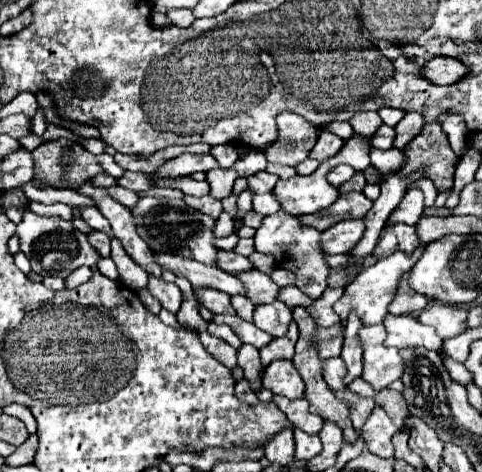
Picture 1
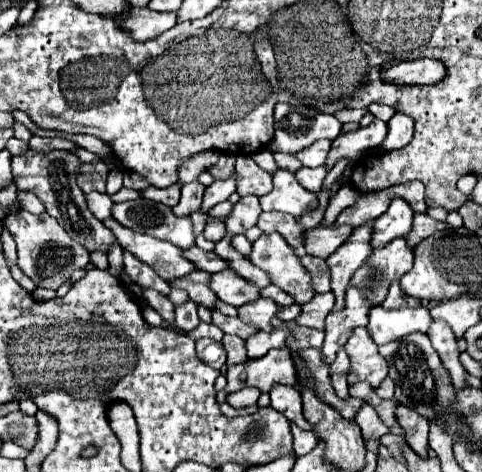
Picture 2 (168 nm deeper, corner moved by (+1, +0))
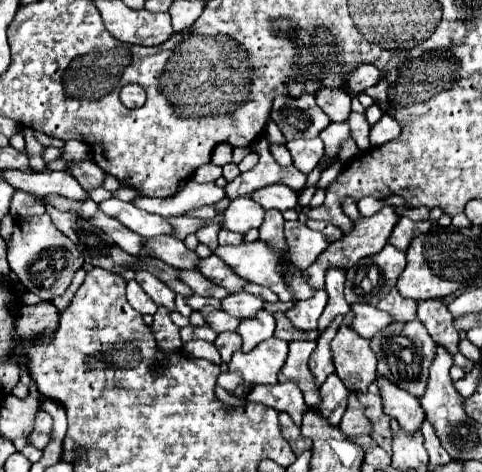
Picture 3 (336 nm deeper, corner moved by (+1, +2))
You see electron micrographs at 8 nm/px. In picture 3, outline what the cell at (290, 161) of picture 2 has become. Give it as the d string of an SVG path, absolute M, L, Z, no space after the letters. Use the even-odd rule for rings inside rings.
M268 121L266 131L264 131L264 137L266 137L270 143L280 143L280 145L286 145L284 135L280 133L280 129L278 129L278 127L276 127L272 121Z

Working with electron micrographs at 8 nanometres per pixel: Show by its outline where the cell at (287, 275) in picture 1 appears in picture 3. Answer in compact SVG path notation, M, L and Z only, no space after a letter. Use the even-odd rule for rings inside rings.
M214 253L208 259L202 259L200 261L200 271L202 271L202 275L208 275L208 279L212 279L214 283L220 283L222 287L228 287L228 291L232 291L232 293L244 291L244 285L248 283L246 279L242 279L240 275L236 275L232 271L232 267L228 267Z

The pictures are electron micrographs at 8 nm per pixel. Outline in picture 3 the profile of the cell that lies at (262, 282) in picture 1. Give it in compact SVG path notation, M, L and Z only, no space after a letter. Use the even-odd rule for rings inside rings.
M182 271L180 277L182 277L182 281L184 281L186 285L192 287L192 291L194 291L196 295L216 297L216 299L226 299L226 297L230 295L224 287L212 283L210 279L206 279L206 277L204 277L202 273L198 273L198 271Z

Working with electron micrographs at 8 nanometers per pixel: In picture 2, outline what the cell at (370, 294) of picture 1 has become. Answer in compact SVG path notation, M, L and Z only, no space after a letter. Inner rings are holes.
M348 287L346 291L346 307L338 313L330 313L326 317L326 339L324 345L320 349L326 365L330 365L336 359L336 353L340 351L340 347L344 347L346 337L350 335L352 329L356 327L366 327L368 325L368 311L370 311L370 303L364 301L362 293L354 287Z

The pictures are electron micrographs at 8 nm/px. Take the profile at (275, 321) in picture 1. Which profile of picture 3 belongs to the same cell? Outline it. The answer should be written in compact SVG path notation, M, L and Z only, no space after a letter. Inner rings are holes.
M240 291L240 293L232 293L228 299L224 299L222 307L224 307L224 311L228 311L230 315L234 315L238 319L248 319L248 317L256 317L256 313L264 307L264 301L256 295Z

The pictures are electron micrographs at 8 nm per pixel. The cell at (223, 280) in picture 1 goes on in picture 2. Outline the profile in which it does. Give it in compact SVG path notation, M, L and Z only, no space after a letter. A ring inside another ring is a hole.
M108 217L104 225L114 233L120 247L128 253L132 253L136 259L150 265L162 279L172 281L176 277L184 277L196 267L182 257L182 249L168 241L160 241L154 237L148 237L144 233L136 233L124 225L120 225L114 217Z

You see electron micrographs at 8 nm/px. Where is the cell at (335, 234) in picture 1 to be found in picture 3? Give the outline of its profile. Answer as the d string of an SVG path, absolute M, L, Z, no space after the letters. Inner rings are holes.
M286 221L284 233L288 239L288 253L292 255L292 263L296 263L296 267L300 269L310 267L330 245L324 233L314 231L300 221Z

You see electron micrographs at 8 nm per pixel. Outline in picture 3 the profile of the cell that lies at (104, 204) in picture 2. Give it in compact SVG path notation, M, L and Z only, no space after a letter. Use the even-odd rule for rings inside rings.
M4 171L4 175L8 175L12 187L24 187L24 191L34 191L36 197L56 193L78 201L88 199L88 193L80 187L80 183L64 171L42 171L36 175L28 175L20 171Z

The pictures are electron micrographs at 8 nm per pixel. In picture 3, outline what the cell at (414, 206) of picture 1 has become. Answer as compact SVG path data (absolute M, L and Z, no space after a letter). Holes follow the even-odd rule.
M384 205L372 217L360 217L360 221L354 223L354 229L348 235L344 235L338 241L332 241L332 247L328 247L328 251L324 251L324 255L320 255L320 259L316 259L316 263L312 263L312 267L308 267L304 271L304 275L308 275L308 281L312 283L312 287L324 289L324 275L326 275L328 267L336 267L336 263L344 263L344 267L350 267L352 263L356 263L362 257L380 253L380 249L388 243L390 233L392 233L394 225L398 223L398 219L400 219L400 215L398 215L396 207L392 207L392 205Z

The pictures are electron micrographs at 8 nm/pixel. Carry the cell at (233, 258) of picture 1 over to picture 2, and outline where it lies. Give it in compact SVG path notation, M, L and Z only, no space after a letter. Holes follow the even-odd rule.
M194 245L192 249L186 249L186 251L182 251L182 253L188 257L188 261L194 261L196 269L200 269L200 271L218 273L218 271L222 271L222 269L228 269L228 263L222 261L214 251L206 253L206 251L202 251L202 249L198 249L198 247Z

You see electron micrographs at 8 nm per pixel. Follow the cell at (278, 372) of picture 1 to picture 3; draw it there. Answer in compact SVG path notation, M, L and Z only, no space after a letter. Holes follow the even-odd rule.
M268 339L250 353L236 351L228 363L230 371L242 375L242 383L232 391L236 397L246 397L248 391L258 383L278 383L278 371L282 369L288 355L288 343L282 339Z

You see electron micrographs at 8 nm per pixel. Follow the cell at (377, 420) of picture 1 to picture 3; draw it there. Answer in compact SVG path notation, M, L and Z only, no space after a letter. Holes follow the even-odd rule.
M352 393L348 399L348 409L340 421L340 429L344 431L344 435L350 435L350 437L352 435L370 435L374 431L370 419L364 413L362 403L356 399L356 393Z

